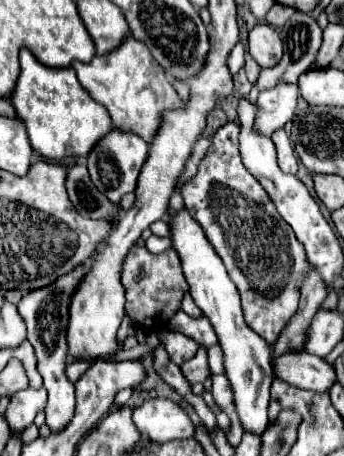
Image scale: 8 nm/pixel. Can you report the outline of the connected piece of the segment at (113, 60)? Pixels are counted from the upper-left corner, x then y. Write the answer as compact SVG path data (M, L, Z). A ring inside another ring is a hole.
M127 34L115 50L111 50L103 56L95 54L95 58L91 62L73 62L71 66L77 72L81 86L97 102L105 104L113 124L123 130L133 130L147 144L151 144L151 140L157 132L161 112L181 106L181 98L177 96L171 82L167 80L165 70L151 56L149 48L141 40L133 38L131 34Z

